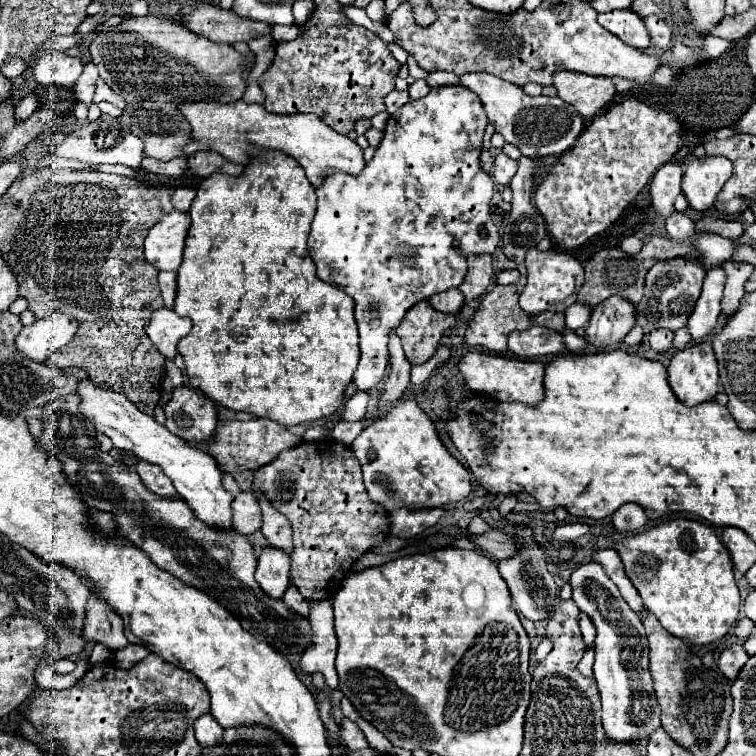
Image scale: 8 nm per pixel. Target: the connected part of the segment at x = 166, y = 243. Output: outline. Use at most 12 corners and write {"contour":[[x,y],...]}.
{"contour":[[172,210],[148,232],[146,260],[178,270],[190,214]]}

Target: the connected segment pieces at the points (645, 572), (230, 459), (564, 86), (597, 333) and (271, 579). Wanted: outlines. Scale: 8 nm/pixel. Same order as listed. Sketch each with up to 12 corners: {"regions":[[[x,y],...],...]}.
{"regions":[[[674,518],[616,550],[644,604],[690,646],[736,622],[732,560]],[[268,418],[216,426],[206,452],[244,472],[302,442]],[[566,70],[552,86],[582,118],[594,116],[616,94],[612,78]],[[612,296],[592,310],[586,340],[606,350],[636,324],[634,304]],[[264,548],[256,582],[270,598],[282,598],[290,580],[290,556]]]}

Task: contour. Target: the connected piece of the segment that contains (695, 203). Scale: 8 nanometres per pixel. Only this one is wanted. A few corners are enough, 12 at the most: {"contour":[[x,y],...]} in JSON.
{"contour":[[724,156],[688,164],[682,194],[696,212],[714,206],[732,176]]}

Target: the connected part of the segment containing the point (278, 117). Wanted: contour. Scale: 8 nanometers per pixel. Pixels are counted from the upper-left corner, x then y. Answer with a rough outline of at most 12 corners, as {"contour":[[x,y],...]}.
{"contour":[[186,102],[198,142],[236,164],[292,156],[312,186],[360,174],[362,148],[316,114]]}

